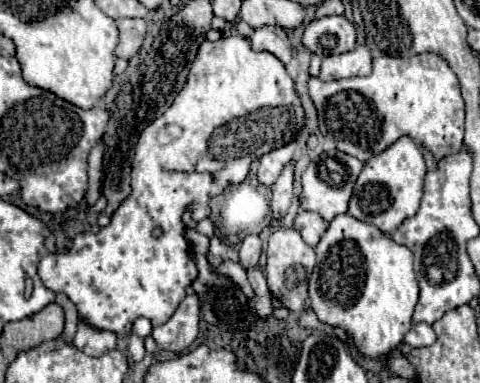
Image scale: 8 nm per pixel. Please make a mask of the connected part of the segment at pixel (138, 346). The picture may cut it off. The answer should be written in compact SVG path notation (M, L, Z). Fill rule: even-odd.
M136 335L128 336L129 345L128 349L131 351L131 359L135 359L135 361L139 361L139 359L143 359L141 355L141 351L145 349L143 341ZM133 353L135 353L135 357L133 357Z

